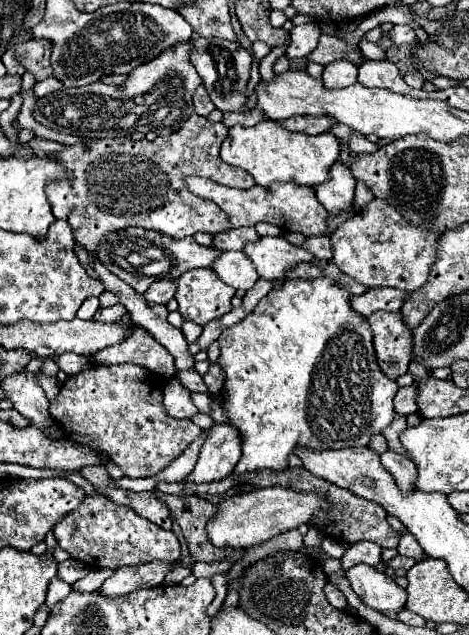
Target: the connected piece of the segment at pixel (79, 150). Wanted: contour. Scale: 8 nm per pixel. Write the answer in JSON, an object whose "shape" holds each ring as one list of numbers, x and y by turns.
{"shape":[[193,113,179,131,173,131,167,137,157,137,155,141,147,141,147,139,133,141,131,137,115,137,115,139,107,137,107,139,89,139,87,145,83,143,67,145,59,153,43,153,45,157,55,157,55,161,59,159,59,163,65,167,65,173,67,173,65,179,47,183,45,193,51,203,53,215,57,219,65,219,71,225,75,241,93,257,97,257,101,243,107,239,109,233,115,233,127,227,153,229,173,239,183,239,195,233,217,235,221,231,229,231,231,223,225,211,221,211,217,205,213,205,207,199,199,199,197,195,187,191,183,183,185,175,201,175,221,185,237,187,237,189,249,189,255,185,255,179,251,175,221,161,219,149,225,137,227,137,227,127,223,123,211,123,207,117]]}

